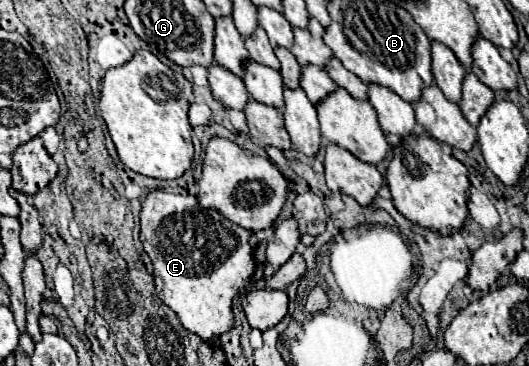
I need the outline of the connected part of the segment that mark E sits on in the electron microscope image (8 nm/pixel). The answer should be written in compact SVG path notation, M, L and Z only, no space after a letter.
M155 190L147 194L143 200L141 208L141 244L147 256L153 262L153 278L155 286L159 292L159 298L165 306L169 306L181 320L181 324L197 334L201 340L209 342L215 336L221 336L223 332L229 332L233 328L233 312L231 312L231 300L243 288L253 270L255 270L255 260L253 260L253 248L249 246L251 232L245 228L239 228L237 224L231 224L225 216L221 216L215 210L201 208L197 198L187 194L169 194L163 190Z

